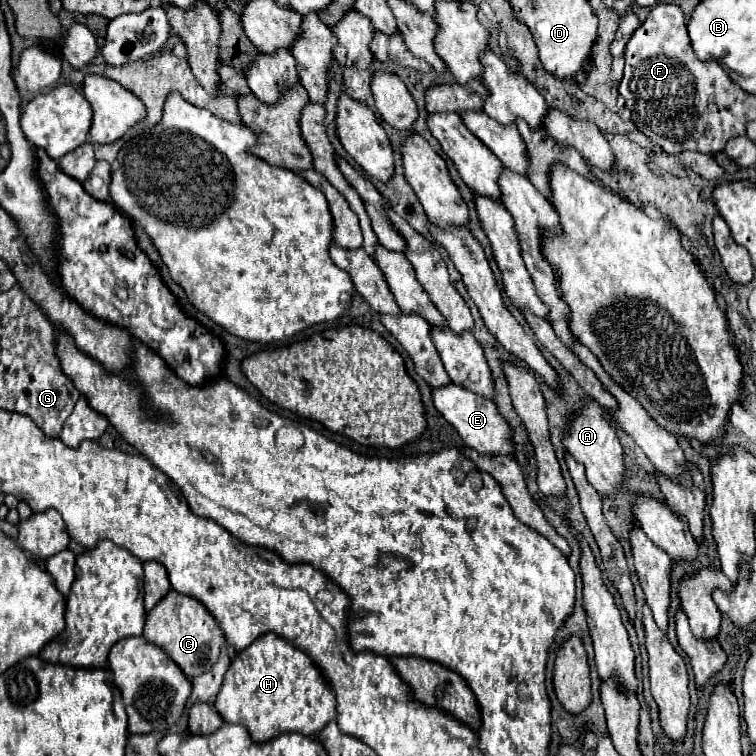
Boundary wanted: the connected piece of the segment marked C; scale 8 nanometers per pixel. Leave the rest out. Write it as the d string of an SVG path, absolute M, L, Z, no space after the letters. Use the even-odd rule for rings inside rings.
M168 591L154 605L154 609L146 613L146 625L142 637L148 643L160 647L190 679L212 669L216 657L220 655L220 647L224 645L224 635L220 633L220 627L216 625L216 621L212 621L212 615L200 605L200 601L184 597L176 591Z

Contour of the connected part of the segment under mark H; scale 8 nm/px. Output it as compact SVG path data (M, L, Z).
M274 633L262 635L234 657L228 673L224 675L224 683L214 705L224 721L240 723L242 727L246 727L254 743L270 741L278 733L302 733L314 737L316 733L320 733L320 729L324 729L324 725L336 719L336 697L330 691L322 673L318 673L312 659L296 649L292 643L284 641L284 637L278 637Z

